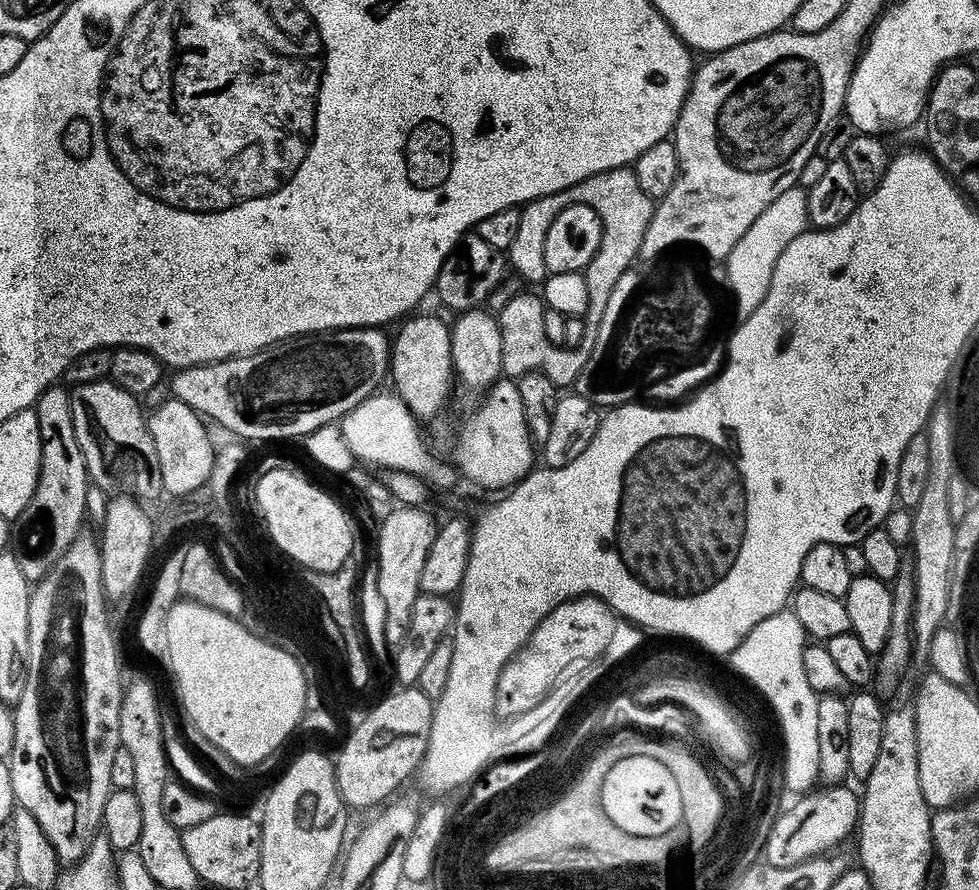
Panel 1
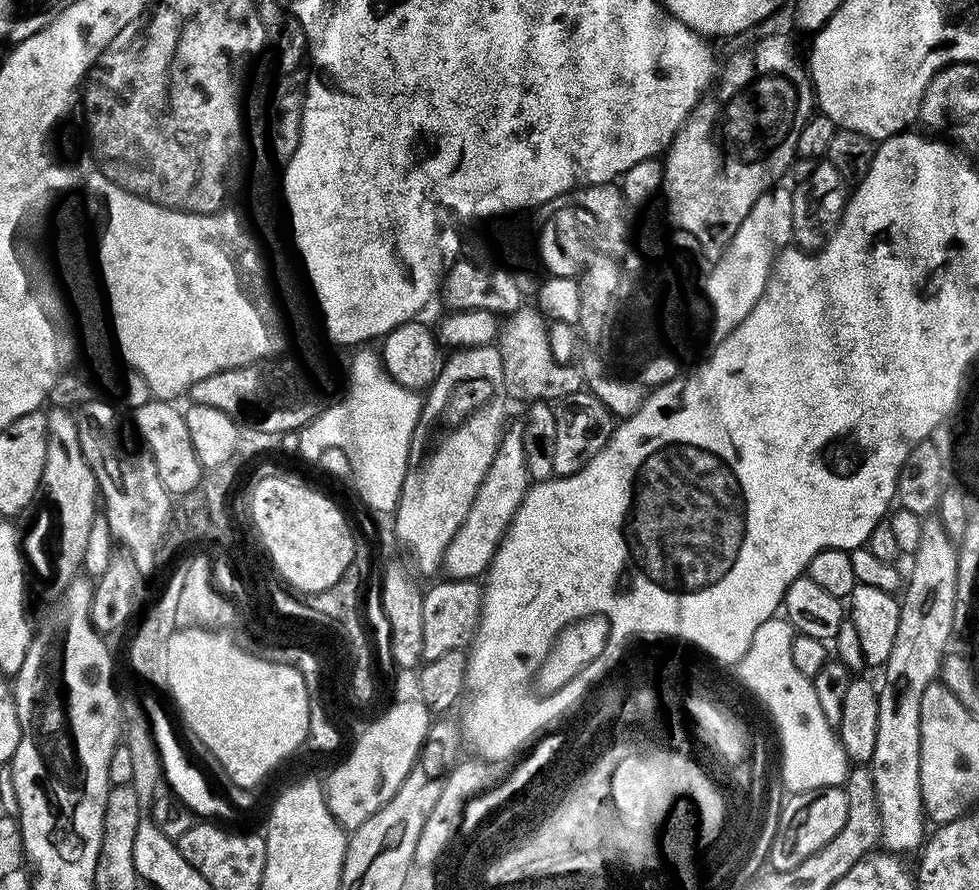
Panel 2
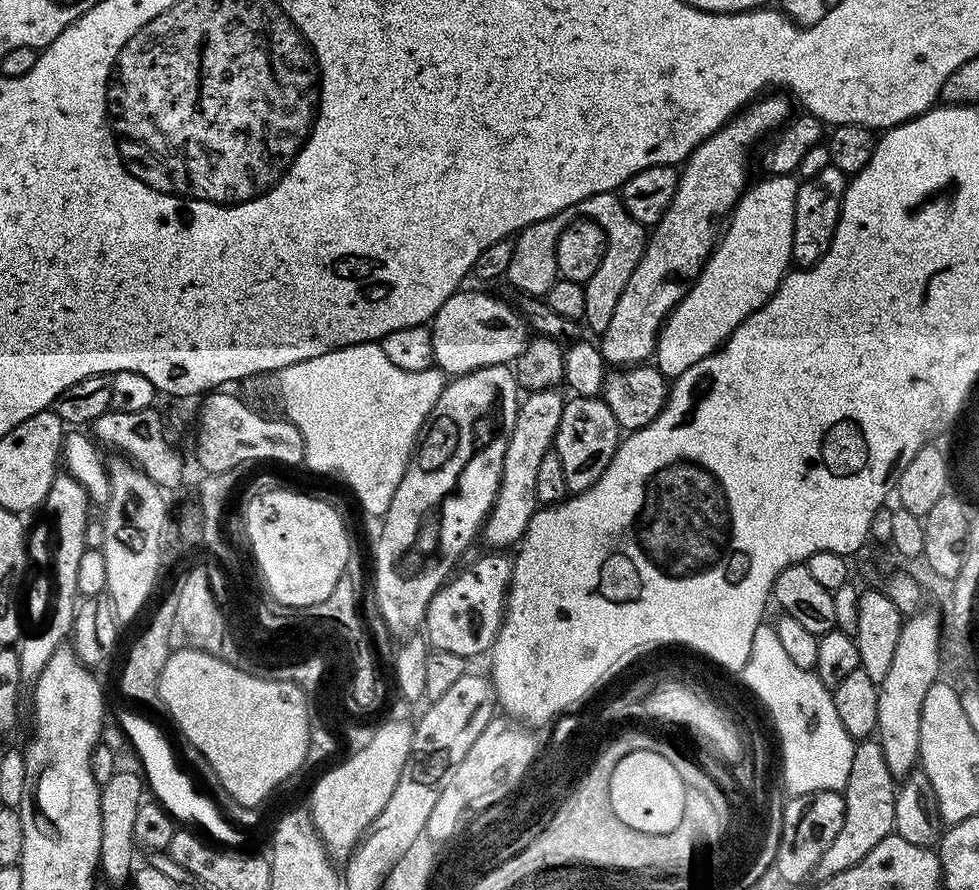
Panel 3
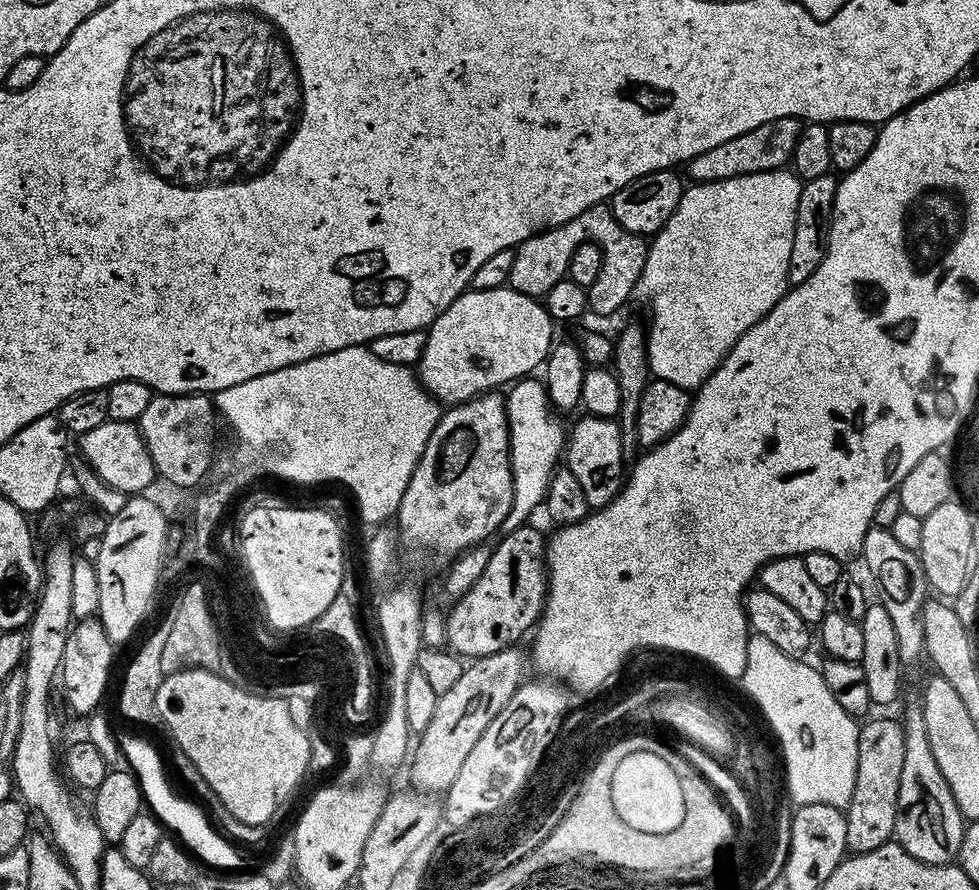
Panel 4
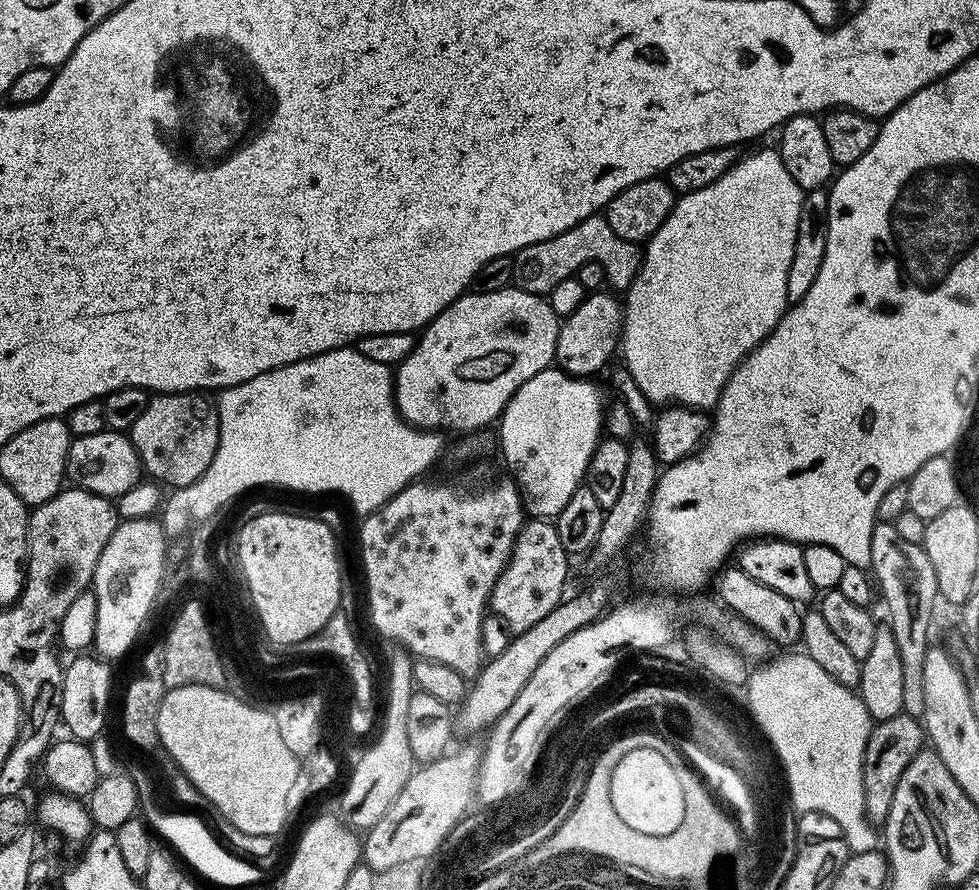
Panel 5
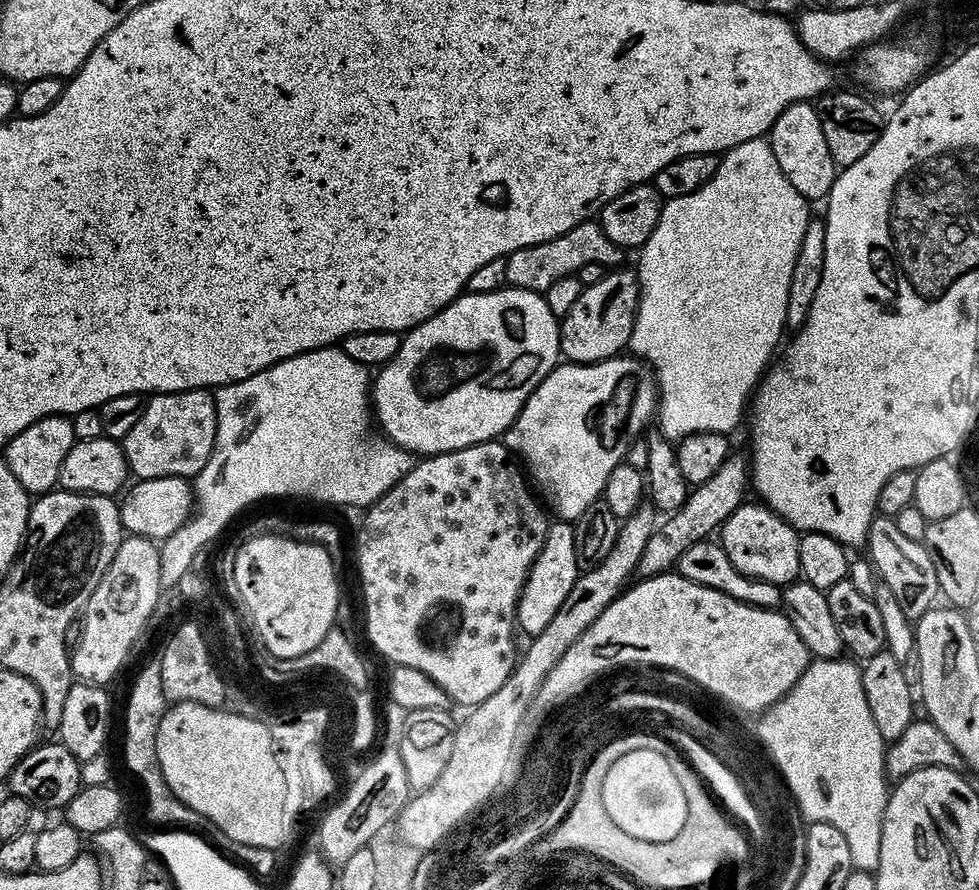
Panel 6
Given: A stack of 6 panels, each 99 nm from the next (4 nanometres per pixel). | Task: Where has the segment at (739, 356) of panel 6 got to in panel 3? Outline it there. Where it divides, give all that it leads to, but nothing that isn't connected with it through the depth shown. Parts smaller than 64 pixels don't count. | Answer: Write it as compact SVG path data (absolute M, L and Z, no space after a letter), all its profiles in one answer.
M769 175L764 179L768 180L753 183L740 197L711 256L702 265L700 281L664 321L654 353L655 367L664 376L681 376L694 362L702 362L715 352L749 314L774 295L789 271L798 184L792 176Z

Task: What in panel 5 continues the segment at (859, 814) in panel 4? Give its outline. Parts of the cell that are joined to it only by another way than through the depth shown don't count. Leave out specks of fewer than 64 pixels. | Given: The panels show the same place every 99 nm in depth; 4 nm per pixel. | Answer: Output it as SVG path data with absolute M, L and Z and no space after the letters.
M901 714L873 723L864 755L864 809L873 825L883 825L888 819L890 806L894 802L894 790L898 790L898 782L906 766L910 766L910 762L914 762L916 755L925 748L924 725L915 716Z

